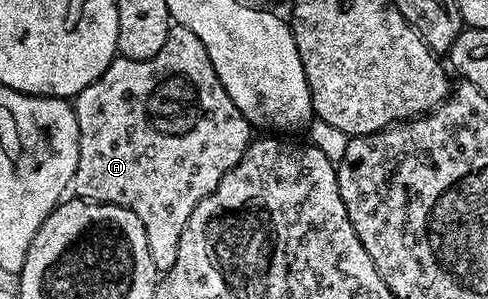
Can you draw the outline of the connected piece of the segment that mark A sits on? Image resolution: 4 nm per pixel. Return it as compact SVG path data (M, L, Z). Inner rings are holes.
M173 23L166 42L158 54L149 60L131 60L125 56L112 61L106 71L86 90L74 97L78 118L78 166L70 185L73 197L113 204L130 210L146 230L150 246L150 262L163 274L178 258L178 242L194 206L202 202L222 182L222 178L246 154L254 139L254 129L248 119L230 102L230 94L218 82L206 46L198 42L198 34L190 34Z

